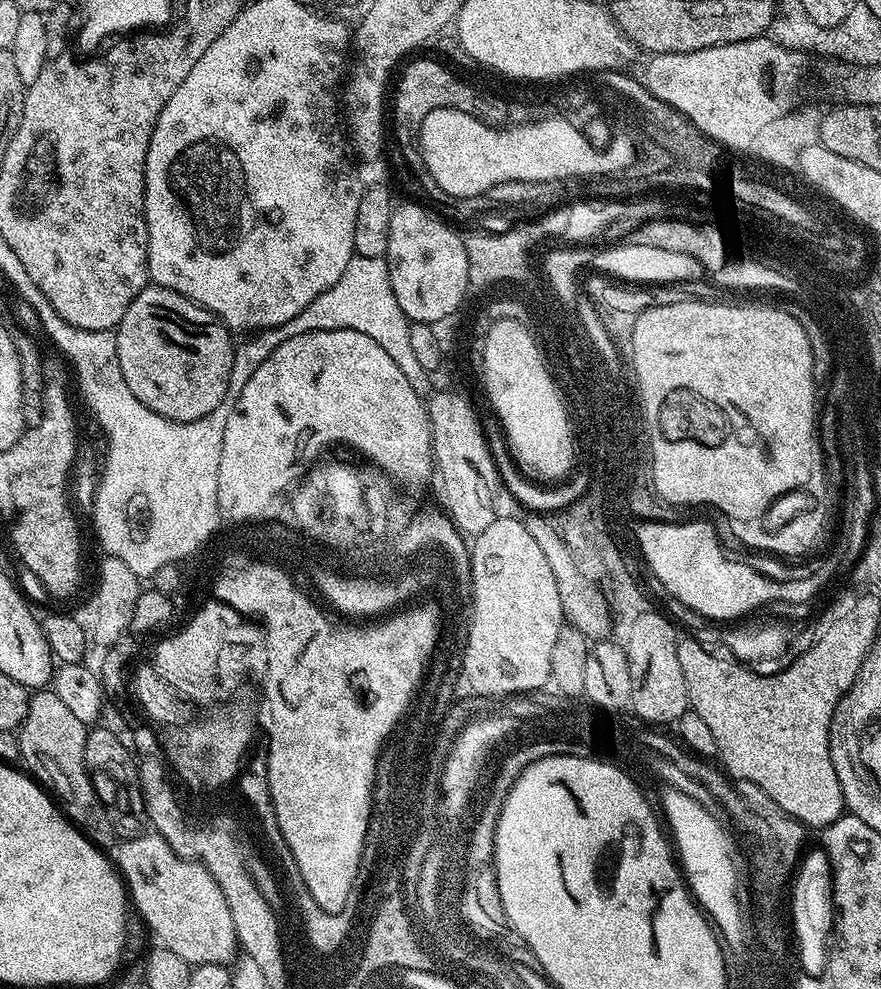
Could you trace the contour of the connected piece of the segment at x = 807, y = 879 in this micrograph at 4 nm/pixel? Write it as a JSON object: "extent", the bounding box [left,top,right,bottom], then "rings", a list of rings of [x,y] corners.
{"extent":[791,848,835,970],"rings":[[[816,848],[801,857],[793,875],[792,884],[792,918],[791,929],[795,932],[798,945],[798,958],[803,970],[808,964],[820,964],[820,958],[828,953],[830,939],[835,927],[835,904],[833,902],[832,867],[828,855],[822,848]]]}

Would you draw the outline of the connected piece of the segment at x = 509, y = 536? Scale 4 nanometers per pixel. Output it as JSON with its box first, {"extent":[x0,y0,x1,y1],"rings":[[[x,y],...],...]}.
{"extent":[467,515,566,692],"rings":[[[497,515],[496,520],[486,530],[483,530],[482,533],[478,533],[470,544],[472,563],[472,621],[469,627],[472,629],[472,639],[471,647],[468,648],[467,670],[472,684],[475,684],[476,689],[480,689],[480,692],[506,692],[509,689],[516,688],[529,689],[529,687],[535,684],[540,684],[548,670],[548,656],[552,650],[552,642],[558,637],[560,628],[565,627],[566,624],[562,601],[558,594],[558,586],[556,585],[554,574],[550,570],[550,565],[546,562],[546,555],[542,552],[541,547],[534,542],[533,535],[525,529],[522,522],[516,520],[515,515],[506,515]]]}

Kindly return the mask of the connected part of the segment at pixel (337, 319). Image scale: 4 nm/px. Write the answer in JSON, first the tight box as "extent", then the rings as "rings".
{"extent":[228,255,430,398],"rings":[[[353,255],[351,262],[346,266],[342,278],[330,286],[302,314],[294,314],[290,322],[286,322],[277,328],[266,328],[262,332],[257,332],[244,345],[236,348],[236,357],[234,366],[230,374],[230,386],[228,387],[229,397],[234,398],[242,394],[242,386],[250,382],[250,374],[258,370],[262,362],[275,348],[282,346],[286,338],[294,338],[303,332],[317,332],[318,330],[358,330],[358,334],[366,334],[398,362],[402,374],[414,386],[414,390],[424,394],[429,391],[428,380],[430,374],[418,362],[417,355],[413,353],[413,347],[410,346],[410,321],[405,316],[402,306],[398,306],[398,298],[394,298],[394,286],[390,286],[390,274],[388,273],[388,261],[383,256],[378,258],[366,258],[365,256]]]}

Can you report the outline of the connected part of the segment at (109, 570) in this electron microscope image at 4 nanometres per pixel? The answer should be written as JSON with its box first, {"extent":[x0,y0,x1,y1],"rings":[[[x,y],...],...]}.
{"extent":[74,555,142,658],"rings":[[[105,555],[103,559],[100,564],[100,577],[96,580],[96,589],[93,590],[92,597],[74,612],[78,625],[85,631],[87,651],[96,655],[96,658],[106,655],[131,629],[134,606],[138,606],[138,598],[142,591],[141,577],[136,576],[134,570],[126,566],[126,562],[109,555]]]}

